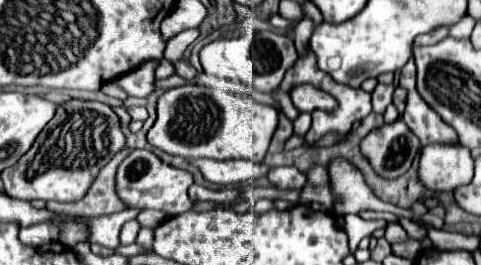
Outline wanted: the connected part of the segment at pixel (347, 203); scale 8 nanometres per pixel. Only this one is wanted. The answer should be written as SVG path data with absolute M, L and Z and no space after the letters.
M333 160L329 164L331 180L335 186L335 192L341 196L341 204L335 206L337 214L361 214L365 210L371 212L390 212L398 217L408 218L411 221L420 224L425 228L432 227L422 220L422 216L428 211L428 208L421 201L415 203L412 209L403 209L395 204L379 200L363 182L363 176L359 174L357 168L353 168L345 160Z

